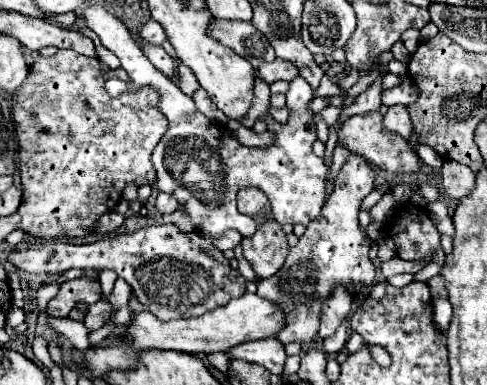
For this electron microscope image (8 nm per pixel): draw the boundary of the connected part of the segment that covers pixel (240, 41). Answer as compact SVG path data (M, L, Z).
M210 20L206 34L230 48L238 56L246 58L254 68L264 62L272 62L274 48L268 38L258 32L250 22L230 22L230 20Z

